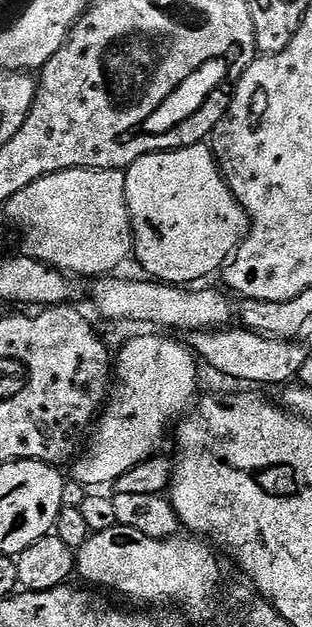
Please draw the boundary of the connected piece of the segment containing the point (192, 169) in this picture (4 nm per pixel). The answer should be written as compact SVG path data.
M199 144L189 146L183 150L165 150L159 154L149 154L140 160L136 160L132 165L126 167L126 203L130 209L130 223L134 229L134 249L133 257L138 257L138 262L147 270L151 279L161 283L171 284L198 284L201 278L206 278L209 274L214 274L223 269L231 261L232 255L238 249L238 243L246 237L248 229L248 219L246 209L239 206L237 200L234 199L234 193L228 188L228 184L222 178L222 172L218 169L218 161L214 159L213 149L209 145Z

